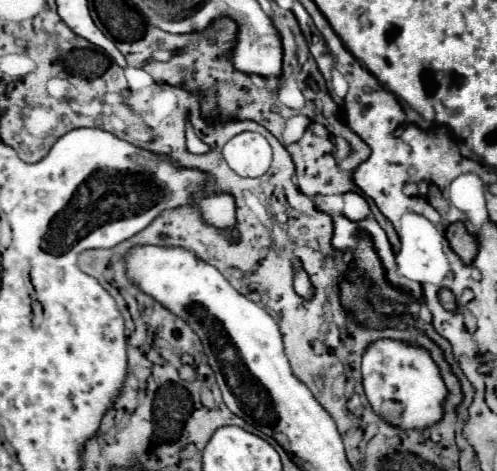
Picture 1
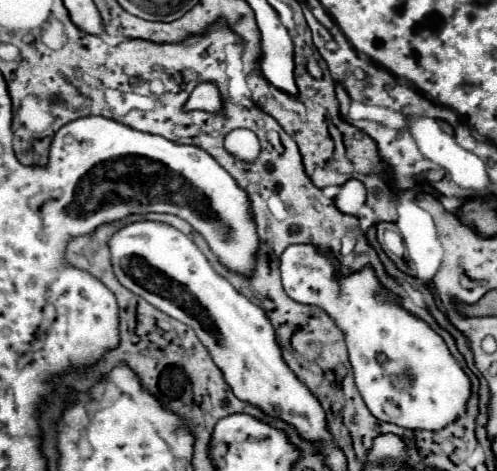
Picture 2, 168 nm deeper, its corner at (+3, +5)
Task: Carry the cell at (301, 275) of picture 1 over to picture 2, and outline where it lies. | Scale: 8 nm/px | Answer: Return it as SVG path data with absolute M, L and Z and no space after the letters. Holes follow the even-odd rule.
M289 245L283 253L283 287L297 303L317 305L325 309L345 333L349 361L355 373L355 385L367 409L385 423L395 423L405 429L443 429L465 413L465 403L471 395L471 383L459 363L449 353L445 341L421 319L399 305L399 299L375 299L373 291L379 281L371 267L353 273L349 279L335 279L337 261L321 255L313 245Z

